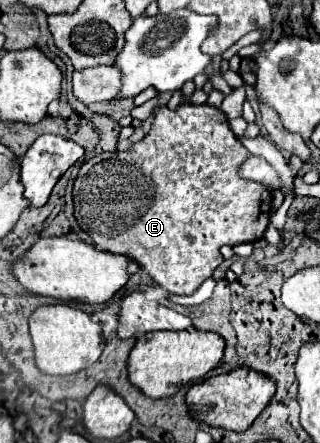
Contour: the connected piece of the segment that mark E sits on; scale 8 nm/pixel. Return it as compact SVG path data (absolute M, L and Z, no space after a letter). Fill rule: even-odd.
M180 105L176 111L170 111L168 107L158 107L156 109L156 117L152 123L150 133L130 145L126 151L114 151L114 153L100 153L96 157L92 157L90 161L86 161L78 173L78 179L74 181L74 217L78 219L78 223L82 225L84 231L90 233L90 237L94 239L96 249L102 251L112 251L112 253L122 253L122 255L132 255L134 261L138 261L142 265L144 271L150 273L150 277L164 287L166 291L174 293L174 295L192 295L208 277L212 277L214 269L224 261L220 247L222 245L240 245L240 243L248 243L248 241L258 241L264 237L266 227L270 225L270 209L272 209L272 189L256 183L256 181L248 181L242 179L238 175L238 165L248 157L246 147L236 139L236 135L232 133L226 115L210 105Z

